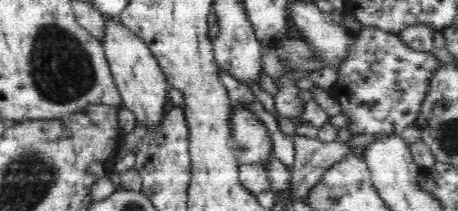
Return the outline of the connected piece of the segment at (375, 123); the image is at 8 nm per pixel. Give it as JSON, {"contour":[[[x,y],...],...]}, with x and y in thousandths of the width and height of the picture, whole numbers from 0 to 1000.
{"contour":[[[808,123],[790,128],[775,185],[773,223],[769,223],[755,280],[738,322],[736,379],[729,403],[721,412],[716,441],[742,488],[747,502],[747,540],[760,550],[760,602],[755,607],[769,626],[769,640],[799,640],[799,630],[862,630],[865,640],[876,640],[878,616],[884,602],[891,602],[915,569],[913,536],[917,536],[917,517],[921,517],[921,479],[926,479],[926,460],[930,460],[930,441],[934,441],[934,422],[939,422],[934,393],[939,393],[939,374],[943,374],[943,355],[948,355],[948,336],[952,336],[956,318],[961,318],[961,294],[956,294],[952,265],[943,246],[934,251],[897,237],[886,213],[880,213],[867,156],[854,161]]]}

